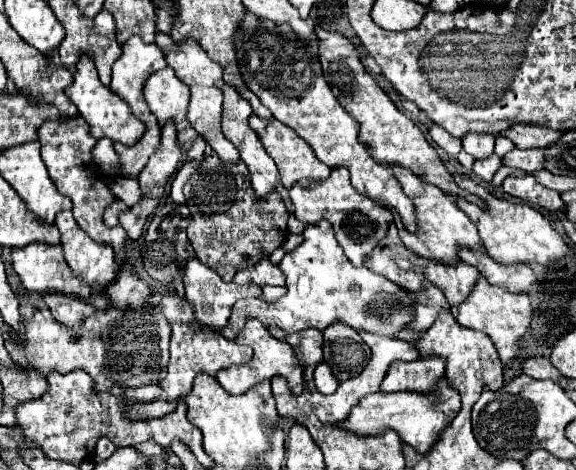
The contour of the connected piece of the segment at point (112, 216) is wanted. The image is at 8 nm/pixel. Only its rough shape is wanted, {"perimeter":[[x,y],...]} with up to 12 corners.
{"perimeter":[[121,199],[109,205],[103,213],[103,221],[107,227],[119,225],[117,213],[125,211]]}

